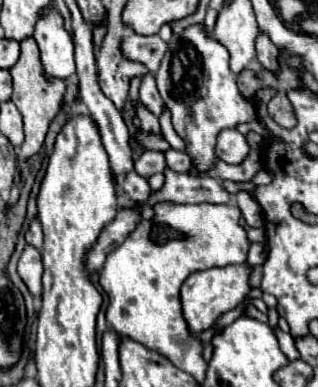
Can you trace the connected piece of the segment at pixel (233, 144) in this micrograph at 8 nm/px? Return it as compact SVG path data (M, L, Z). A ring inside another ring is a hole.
M225 129L217 139L217 157L229 165L239 165L249 155L251 147L237 129Z

